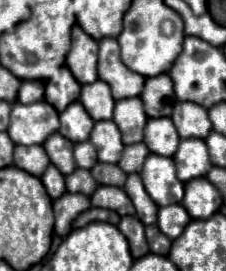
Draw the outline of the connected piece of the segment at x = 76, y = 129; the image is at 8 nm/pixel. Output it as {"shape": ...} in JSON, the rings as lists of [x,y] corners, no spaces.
{"shape":[[[73,102],[71,106],[67,106],[67,110],[59,114],[59,120],[61,120],[59,134],[63,134],[73,144],[89,140],[89,134],[95,126],[91,116],[83,110],[83,106],[79,106],[79,102]]]}

